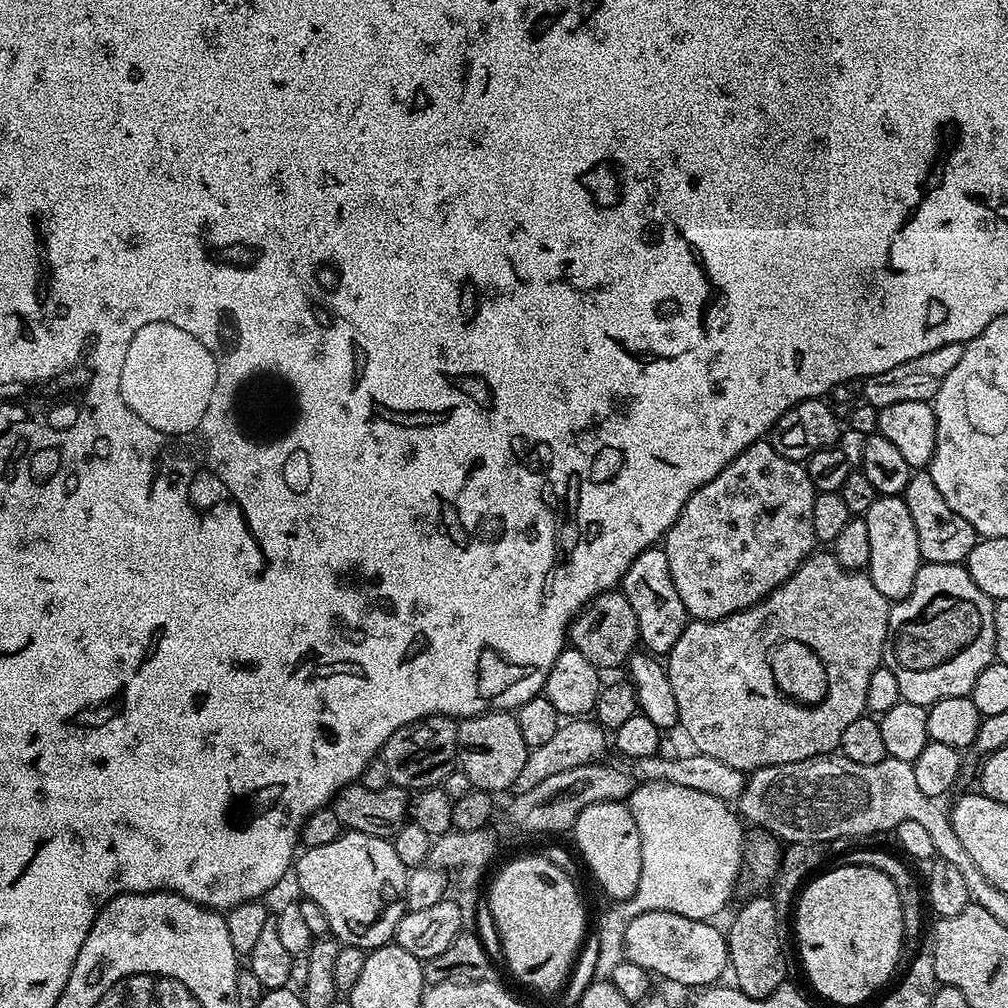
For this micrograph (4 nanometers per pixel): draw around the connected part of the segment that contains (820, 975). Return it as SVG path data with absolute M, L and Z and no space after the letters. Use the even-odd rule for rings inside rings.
M841 863L839 867L829 872L821 871L803 885L794 904L796 944L800 947L804 972L818 995L825 996L832 1004L860 1004L863 1000L871 1001L891 978L892 971L897 971L900 947L904 944L902 902L898 890L894 890L894 882L890 882L886 874L870 866Z

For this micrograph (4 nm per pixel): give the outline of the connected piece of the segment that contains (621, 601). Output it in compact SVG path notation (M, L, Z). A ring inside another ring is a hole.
M623 591L603 592L594 597L591 604L581 608L568 630L568 640L571 647L577 648L597 670L623 669L640 644L638 618L634 618L634 610Z

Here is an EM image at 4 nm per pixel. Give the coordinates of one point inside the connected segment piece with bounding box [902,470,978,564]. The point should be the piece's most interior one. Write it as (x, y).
(943, 537)

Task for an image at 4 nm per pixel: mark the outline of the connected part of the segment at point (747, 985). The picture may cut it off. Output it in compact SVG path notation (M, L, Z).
M771 895L756 896L736 912L736 921L726 928L728 963L735 987L750 998L766 998L789 979L788 960L784 957L784 944L780 941L782 922L778 918L776 901Z

